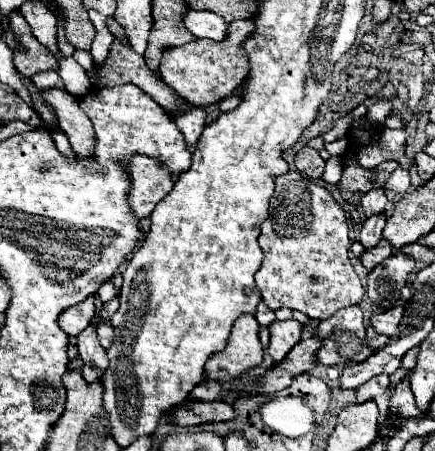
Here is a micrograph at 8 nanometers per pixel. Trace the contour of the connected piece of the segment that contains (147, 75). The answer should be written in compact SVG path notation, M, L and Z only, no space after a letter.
M113 40L111 44L111 50L109 50L109 60L105 66L95 65L95 70L97 70L97 86L119 86L119 84L135 84L139 86L143 92L147 92L163 110L167 110L169 114L181 114L181 106L187 106L187 108L197 108L197 104L191 104L187 100L183 100L181 96L177 96L177 92L173 92L173 88L169 88L163 78L153 72L147 64L145 64L145 58L137 52L131 50L129 42L125 40Z

